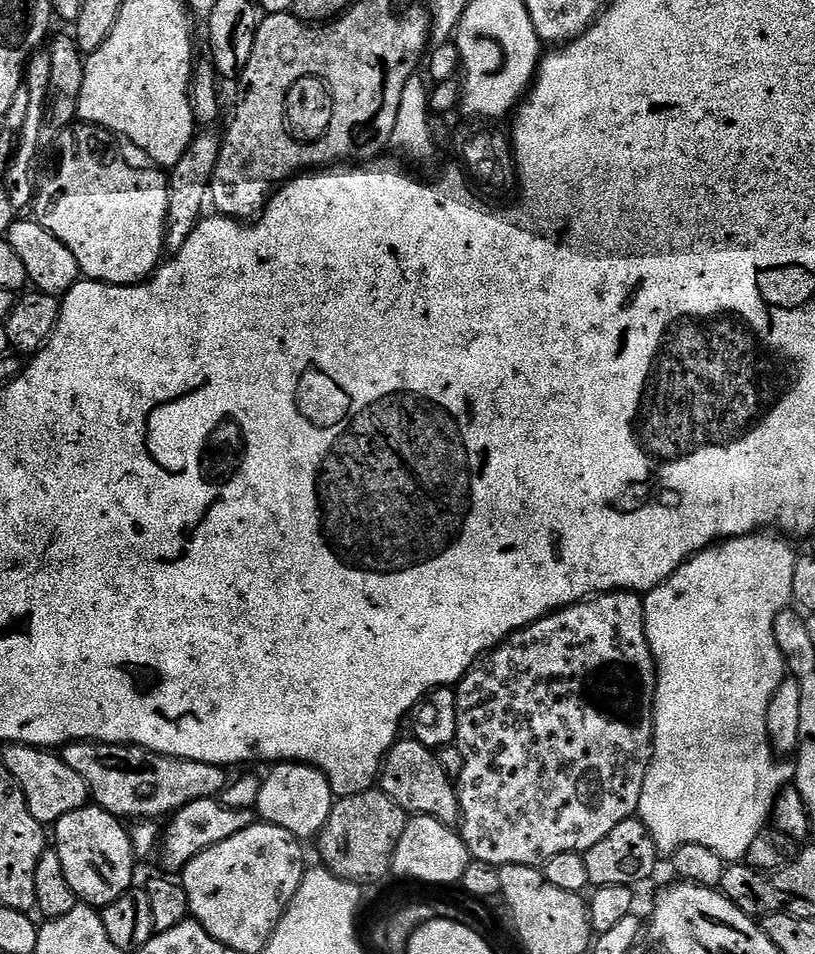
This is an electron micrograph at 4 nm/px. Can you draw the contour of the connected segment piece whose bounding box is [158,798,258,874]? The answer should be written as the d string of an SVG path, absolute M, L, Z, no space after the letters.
M219 799L199 800L190 802L178 809L167 821L162 832L162 843L158 849L158 860L164 863L163 871L168 874L183 873L184 867L198 854L202 854L210 846L218 842L226 842L238 830L246 830L251 824L257 823L258 816L253 810L230 810L220 803Z

